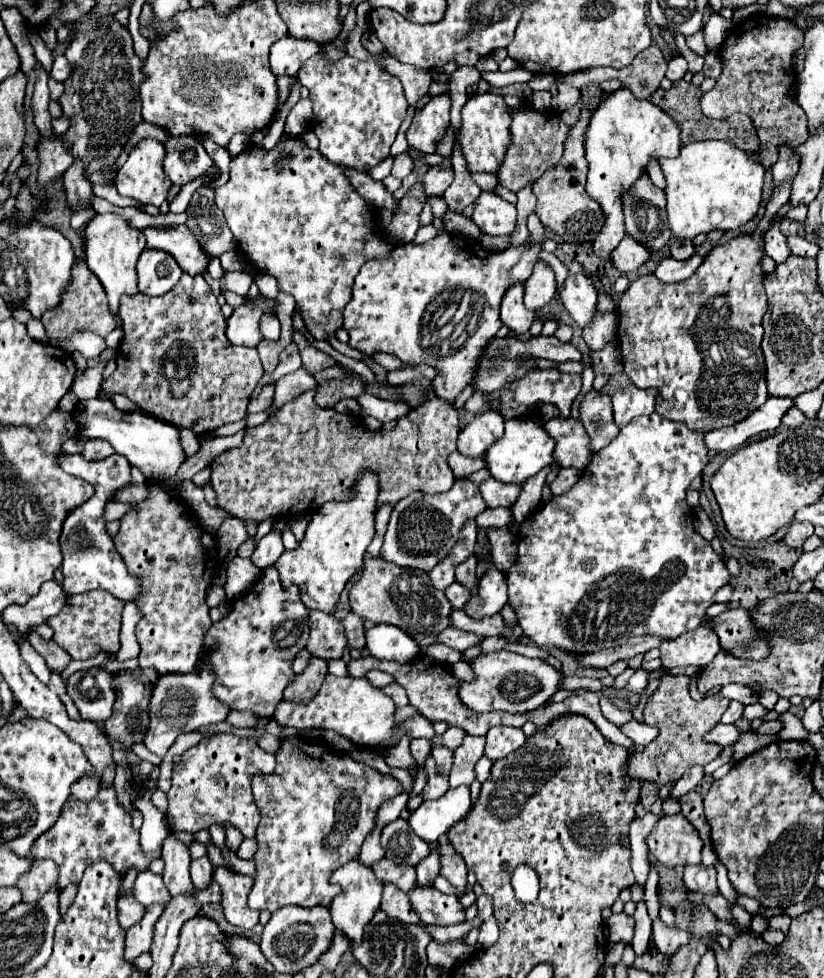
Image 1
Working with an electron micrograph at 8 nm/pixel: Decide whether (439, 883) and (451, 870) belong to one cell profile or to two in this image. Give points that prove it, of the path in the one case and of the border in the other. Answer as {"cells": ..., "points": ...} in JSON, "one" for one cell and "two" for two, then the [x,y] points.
{"cells":"two","points":[[440,874],[459,892],[464,893]]}

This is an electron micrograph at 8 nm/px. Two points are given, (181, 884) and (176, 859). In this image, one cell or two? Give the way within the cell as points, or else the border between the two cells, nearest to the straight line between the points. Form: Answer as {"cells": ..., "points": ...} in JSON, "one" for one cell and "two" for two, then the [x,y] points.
{"cells":"one","points":[[180,872]]}

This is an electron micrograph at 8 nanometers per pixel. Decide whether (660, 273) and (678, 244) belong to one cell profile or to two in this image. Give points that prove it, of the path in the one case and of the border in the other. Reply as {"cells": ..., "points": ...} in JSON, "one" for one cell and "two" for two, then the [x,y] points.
{"cells":"two","points":[[671,257],[674,257],[675,259],[682,261],[685,259],[689,259],[689,257],[692,257],[694,254],[696,254]]}

